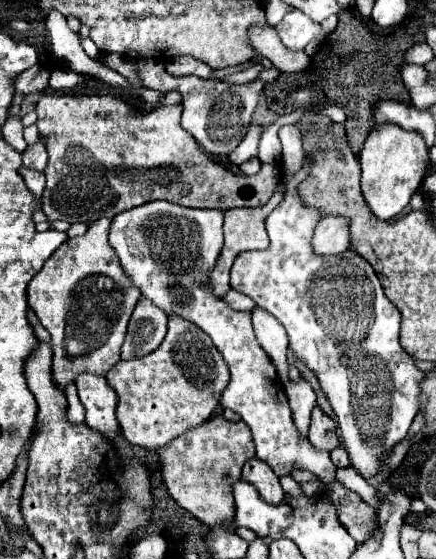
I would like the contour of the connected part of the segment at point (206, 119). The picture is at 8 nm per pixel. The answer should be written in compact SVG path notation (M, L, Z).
M139 59L137 77L147 89L157 91L179 91L183 95L183 117L181 125L189 131L197 143L209 155L229 155L245 137L251 115L265 89L263 81L251 81L247 85L227 85L223 81L201 79L201 77L173 77L165 71L165 65L157 59Z

